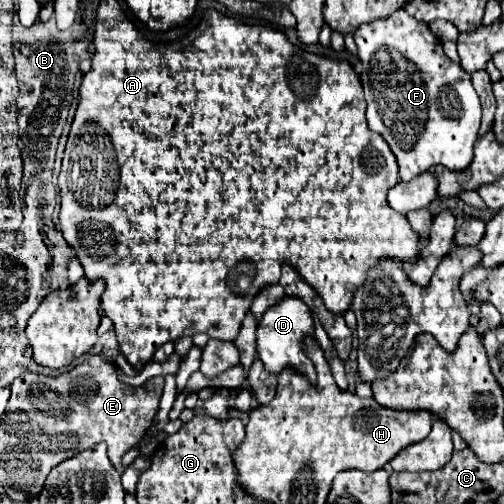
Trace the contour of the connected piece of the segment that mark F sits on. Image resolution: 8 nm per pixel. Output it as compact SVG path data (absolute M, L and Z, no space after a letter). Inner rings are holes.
M397 10L387 18L361 24L355 30L355 44L363 62L361 84L367 100L369 128L379 132L391 146L397 156L401 180L407 182L435 164L443 164L451 170L467 168L473 160L473 144L481 128L479 96L471 84L469 72L445 56L441 40L431 32L431 28L409 16L405 10Z

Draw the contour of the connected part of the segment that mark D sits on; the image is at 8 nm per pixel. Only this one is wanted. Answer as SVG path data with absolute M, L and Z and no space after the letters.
M283 296L277 304L267 308L263 318L257 324L257 342L255 342L257 354L261 362L265 364L267 372L279 374L283 368L293 366L305 376L309 376L311 382L315 382L313 364L307 360L303 352L303 338L307 334L313 334L313 314L307 308L307 304L303 304L303 300L299 300L297 296Z

